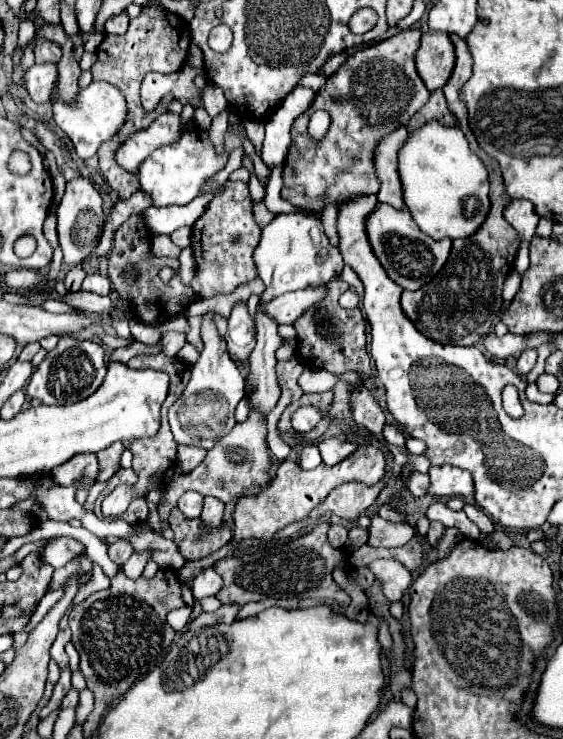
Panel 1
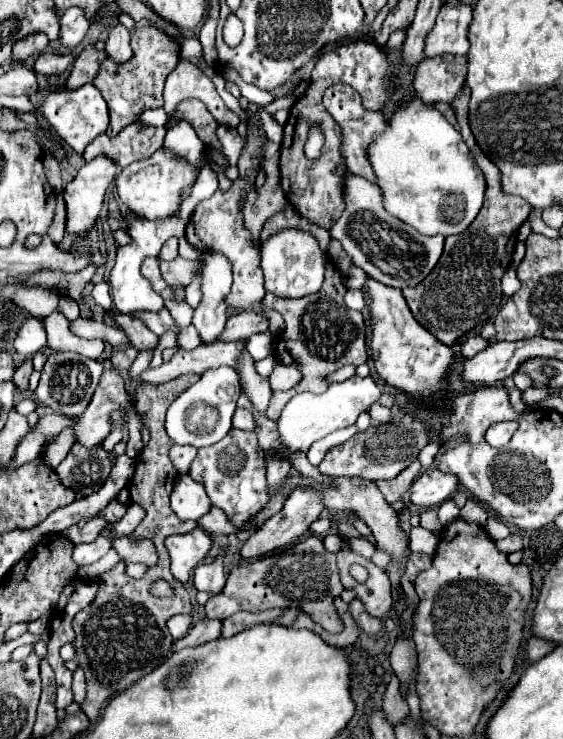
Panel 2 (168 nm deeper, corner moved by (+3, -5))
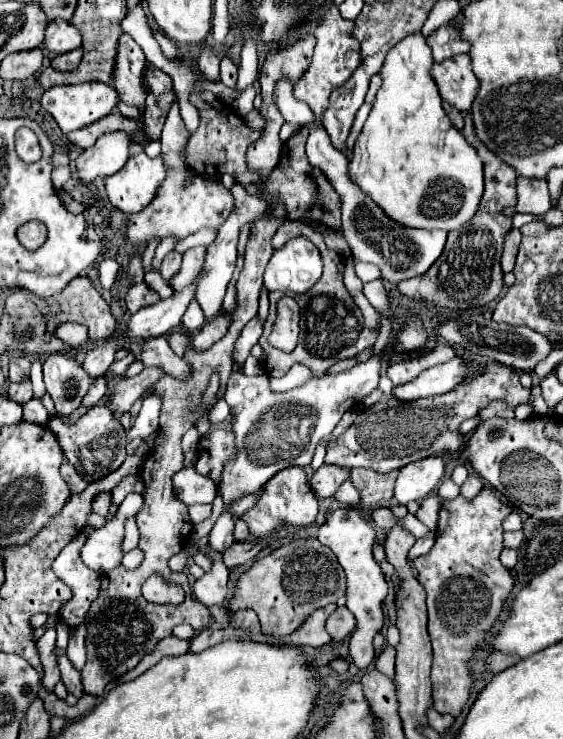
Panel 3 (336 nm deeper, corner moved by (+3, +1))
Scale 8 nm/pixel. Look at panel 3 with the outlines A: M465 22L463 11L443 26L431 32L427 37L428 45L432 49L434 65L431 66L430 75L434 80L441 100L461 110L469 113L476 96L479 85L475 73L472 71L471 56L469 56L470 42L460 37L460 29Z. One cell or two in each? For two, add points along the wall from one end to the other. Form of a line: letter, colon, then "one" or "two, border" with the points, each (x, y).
A: two, border (468, 53), (462, 52), (446, 57), (443, 60), (434, 61)

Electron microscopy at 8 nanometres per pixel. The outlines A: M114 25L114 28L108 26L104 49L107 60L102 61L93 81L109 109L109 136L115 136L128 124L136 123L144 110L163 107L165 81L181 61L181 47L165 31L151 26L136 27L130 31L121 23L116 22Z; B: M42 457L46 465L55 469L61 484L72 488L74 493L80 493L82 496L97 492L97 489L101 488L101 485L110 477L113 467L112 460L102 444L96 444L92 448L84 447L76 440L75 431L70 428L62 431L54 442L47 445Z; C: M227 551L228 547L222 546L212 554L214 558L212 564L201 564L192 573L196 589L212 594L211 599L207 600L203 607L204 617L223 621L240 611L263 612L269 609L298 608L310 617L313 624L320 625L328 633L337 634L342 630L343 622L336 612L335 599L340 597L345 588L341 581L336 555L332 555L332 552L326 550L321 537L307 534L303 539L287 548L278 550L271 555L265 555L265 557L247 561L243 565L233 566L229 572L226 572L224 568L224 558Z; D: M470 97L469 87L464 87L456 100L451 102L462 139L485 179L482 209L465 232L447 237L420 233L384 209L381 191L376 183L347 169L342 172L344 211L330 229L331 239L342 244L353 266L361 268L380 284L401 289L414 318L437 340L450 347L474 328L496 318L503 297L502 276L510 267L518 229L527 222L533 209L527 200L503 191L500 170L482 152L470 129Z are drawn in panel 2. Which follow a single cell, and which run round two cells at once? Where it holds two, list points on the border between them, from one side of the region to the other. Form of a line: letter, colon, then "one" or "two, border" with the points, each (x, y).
A: two, border (131, 31), (131, 57), (123, 63), (116, 63), (107, 59)
B: two, border (76, 440), (67, 454), (55, 468)
C: two, border (228, 572), (221, 591), (217, 594), (212, 594)
D: two, border (445, 237), (442, 252), (431, 270), (417, 284), (401, 289)

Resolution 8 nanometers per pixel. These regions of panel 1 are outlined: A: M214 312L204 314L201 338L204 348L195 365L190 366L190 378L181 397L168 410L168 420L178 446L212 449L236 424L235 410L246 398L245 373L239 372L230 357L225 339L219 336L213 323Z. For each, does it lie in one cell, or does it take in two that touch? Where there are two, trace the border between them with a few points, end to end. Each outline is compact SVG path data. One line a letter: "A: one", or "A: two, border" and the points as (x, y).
A: one

